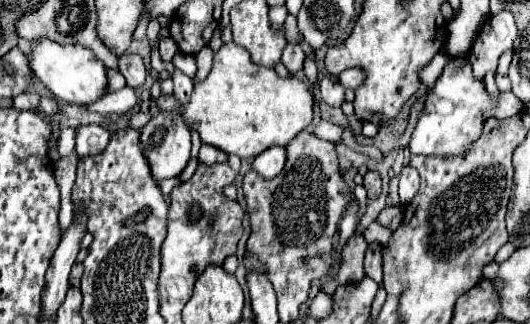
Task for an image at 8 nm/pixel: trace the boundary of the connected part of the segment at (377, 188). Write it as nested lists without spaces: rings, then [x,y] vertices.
[[[367,172],[365,178],[363,178],[363,186],[367,190],[369,200],[379,198],[379,194],[381,194],[381,176],[377,172]]]

